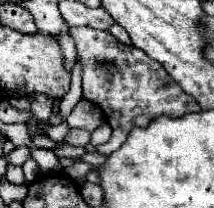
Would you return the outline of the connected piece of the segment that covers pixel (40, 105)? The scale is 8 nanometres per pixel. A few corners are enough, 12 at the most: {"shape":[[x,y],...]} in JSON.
{"shape":[[47,95],[27,97],[31,113],[41,121],[49,119],[53,99]]}

